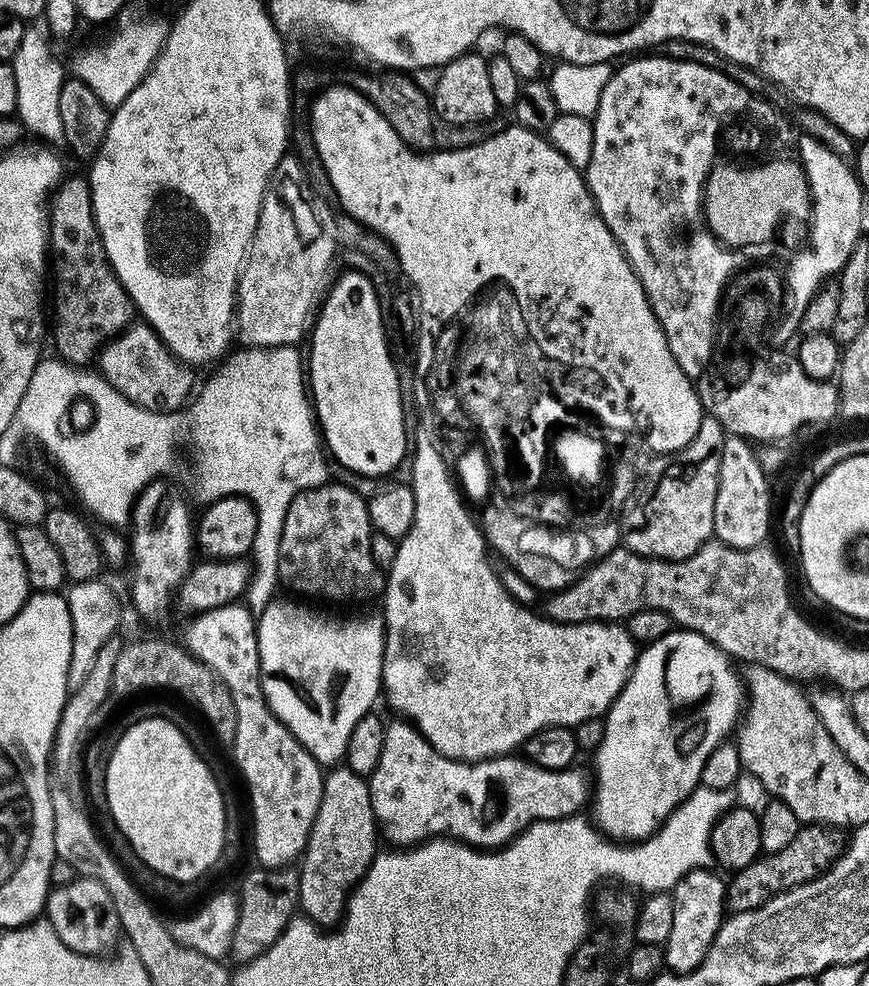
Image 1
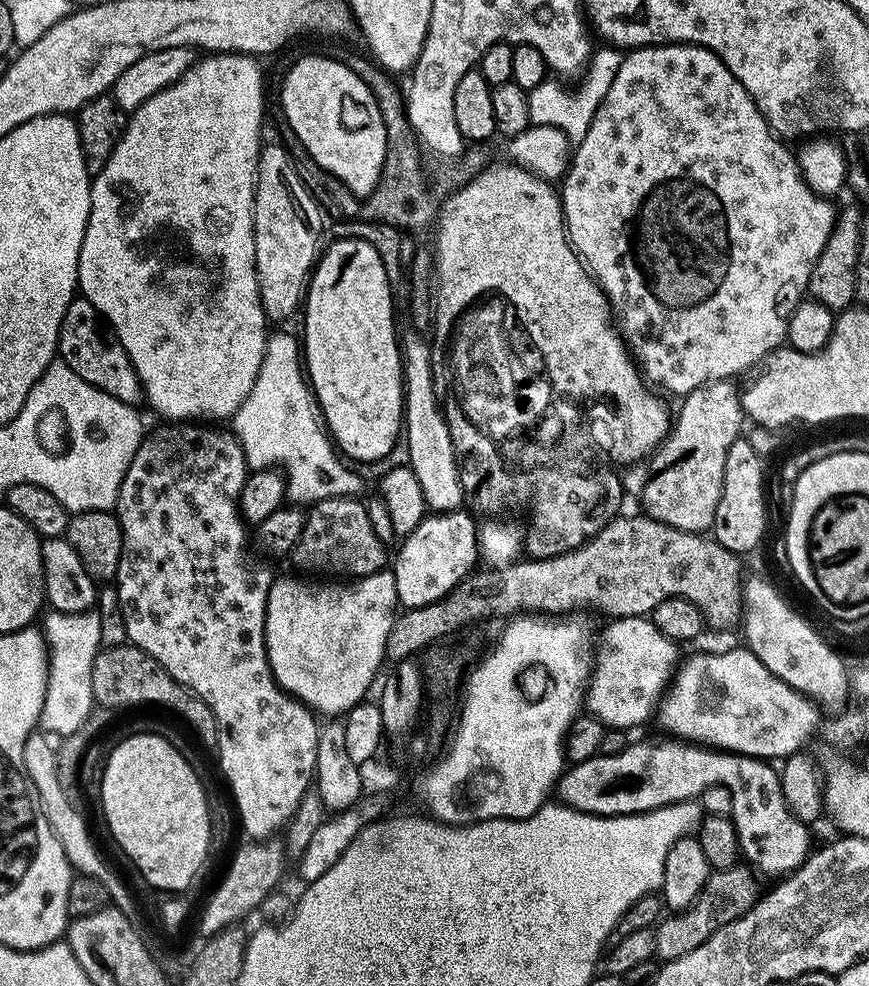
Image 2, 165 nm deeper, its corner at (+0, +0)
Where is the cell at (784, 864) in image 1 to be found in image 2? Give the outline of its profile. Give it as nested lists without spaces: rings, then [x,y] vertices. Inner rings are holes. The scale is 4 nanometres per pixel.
[[[737,862],[732,868],[713,871],[706,886],[702,886],[698,898],[694,898],[689,908],[673,911],[655,925],[656,956],[667,962],[674,958],[682,958],[682,954],[690,954],[690,950],[698,950],[698,946],[702,946],[706,938],[722,930],[722,926],[742,918],[756,905],[762,895],[759,882],[761,883],[757,873],[744,862]]]

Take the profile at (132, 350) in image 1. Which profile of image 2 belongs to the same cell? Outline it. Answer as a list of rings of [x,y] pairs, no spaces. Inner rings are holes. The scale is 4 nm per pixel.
[[[74,298],[70,302],[60,327],[58,356],[78,374],[78,378],[82,378],[82,382],[90,382],[90,386],[118,398],[123,404],[136,406],[141,403],[142,385],[126,350],[89,300]]]

